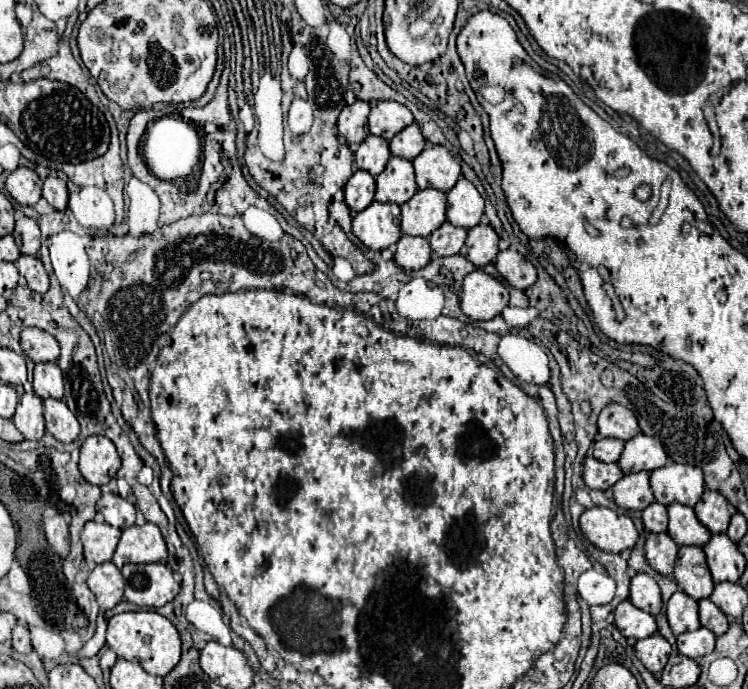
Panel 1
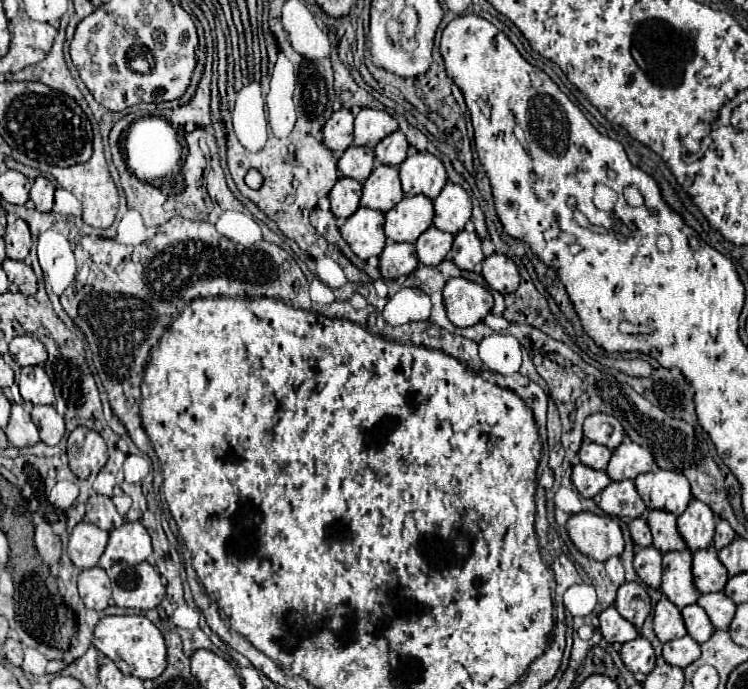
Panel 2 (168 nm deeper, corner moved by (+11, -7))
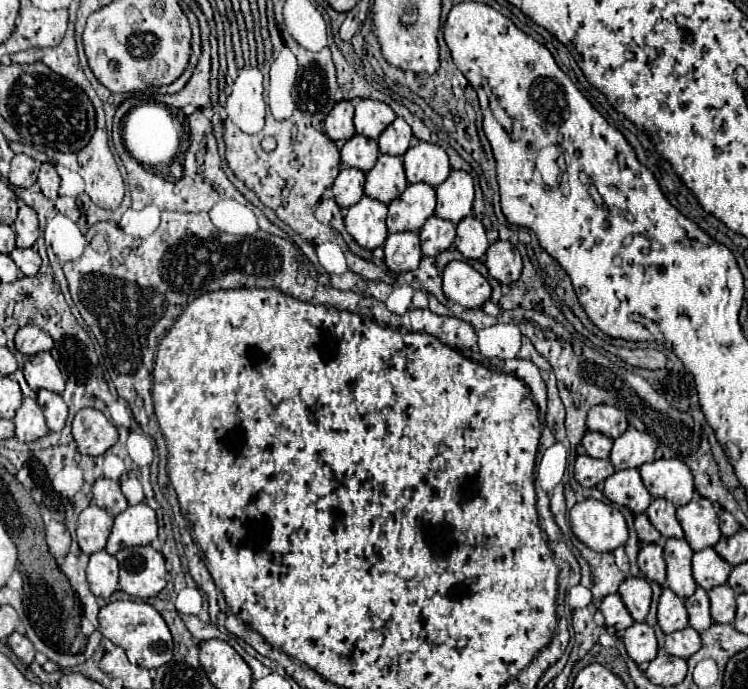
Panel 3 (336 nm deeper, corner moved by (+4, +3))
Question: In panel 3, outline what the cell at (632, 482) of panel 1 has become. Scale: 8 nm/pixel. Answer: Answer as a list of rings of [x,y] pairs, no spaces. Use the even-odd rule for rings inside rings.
[[[638,469],[616,471],[604,481],[604,495],[618,505],[628,507],[632,513],[644,513],[652,501],[644,487]]]

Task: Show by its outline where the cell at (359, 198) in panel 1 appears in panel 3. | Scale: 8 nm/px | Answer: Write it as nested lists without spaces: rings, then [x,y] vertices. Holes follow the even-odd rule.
[[[344,167],[332,185],[332,193],[338,207],[348,209],[356,205],[364,195],[364,173],[360,169]]]

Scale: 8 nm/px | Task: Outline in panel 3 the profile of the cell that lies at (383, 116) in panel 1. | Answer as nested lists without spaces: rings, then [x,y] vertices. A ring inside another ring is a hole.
[[[362,99],[354,111],[354,127],[356,133],[366,135],[370,139],[378,139],[380,133],[396,119],[394,111],[382,103],[372,99]]]

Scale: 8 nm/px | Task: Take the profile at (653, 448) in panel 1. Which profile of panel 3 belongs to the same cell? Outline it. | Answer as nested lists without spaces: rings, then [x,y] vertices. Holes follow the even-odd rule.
[[[634,427],[626,429],[616,441],[610,451],[610,463],[616,469],[626,467],[640,467],[642,463],[648,463],[654,459],[656,443],[648,433],[640,433]]]

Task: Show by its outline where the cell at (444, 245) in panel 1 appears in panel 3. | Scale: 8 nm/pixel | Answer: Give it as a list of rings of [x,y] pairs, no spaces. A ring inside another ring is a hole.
[[[432,215],[424,227],[420,229],[420,245],[422,245],[422,255],[438,255],[446,249],[452,247],[456,239],[456,225]]]

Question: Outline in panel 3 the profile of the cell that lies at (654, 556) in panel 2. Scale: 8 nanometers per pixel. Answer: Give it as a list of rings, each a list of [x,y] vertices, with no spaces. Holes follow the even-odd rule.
[[[658,543],[642,545],[638,553],[638,567],[646,579],[664,585],[666,583],[666,563],[662,555],[662,545]]]

